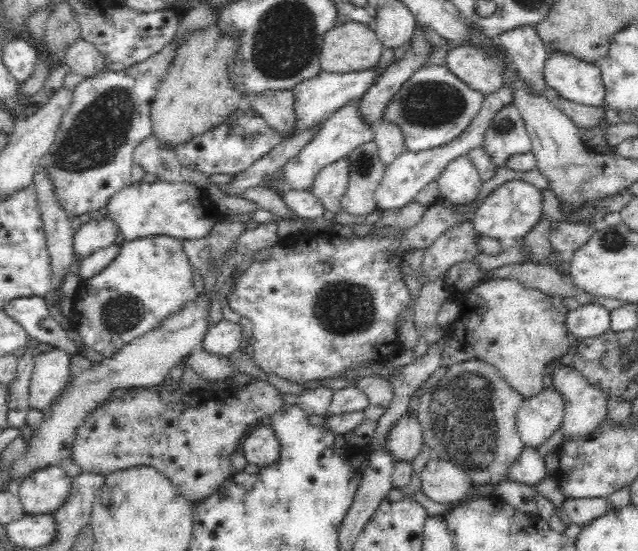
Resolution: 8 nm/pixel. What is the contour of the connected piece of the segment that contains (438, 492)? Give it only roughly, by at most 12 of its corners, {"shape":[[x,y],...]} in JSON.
{"shape":[[431,458],[420,489],[435,503],[463,500],[474,485],[454,462]]}

